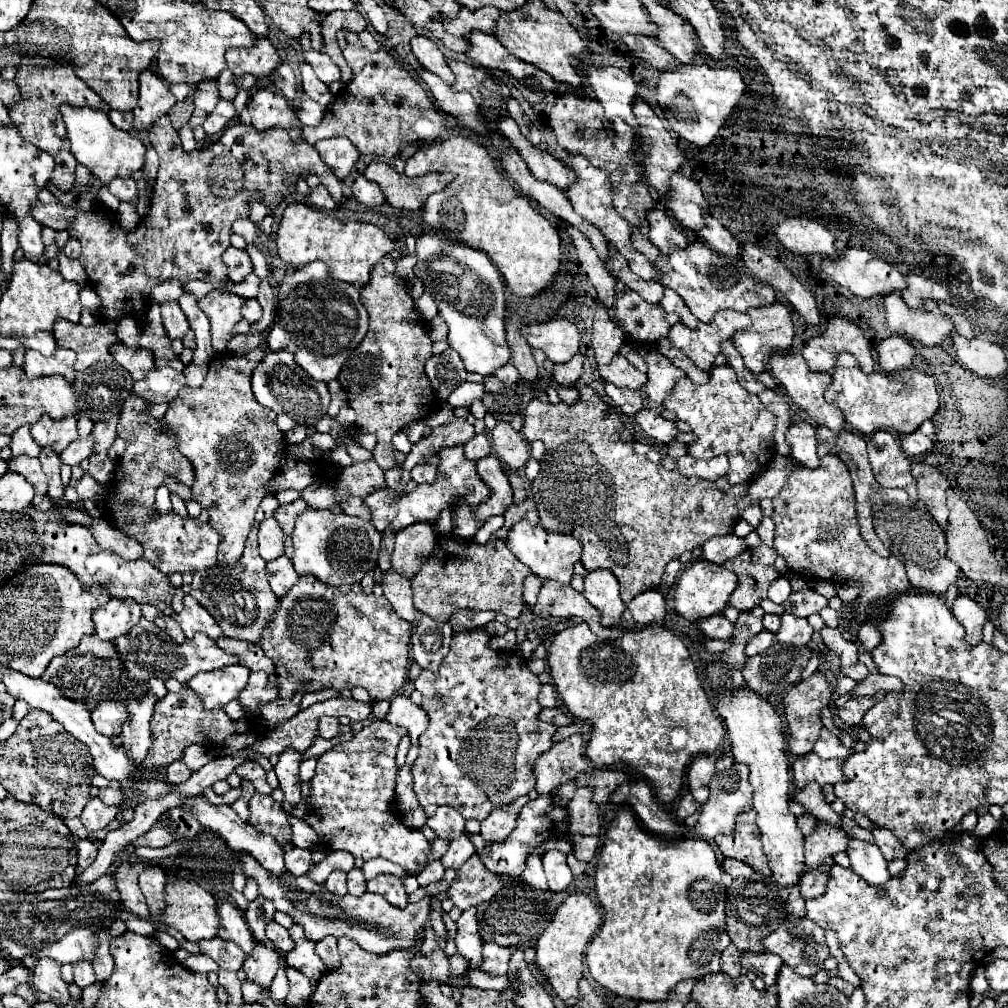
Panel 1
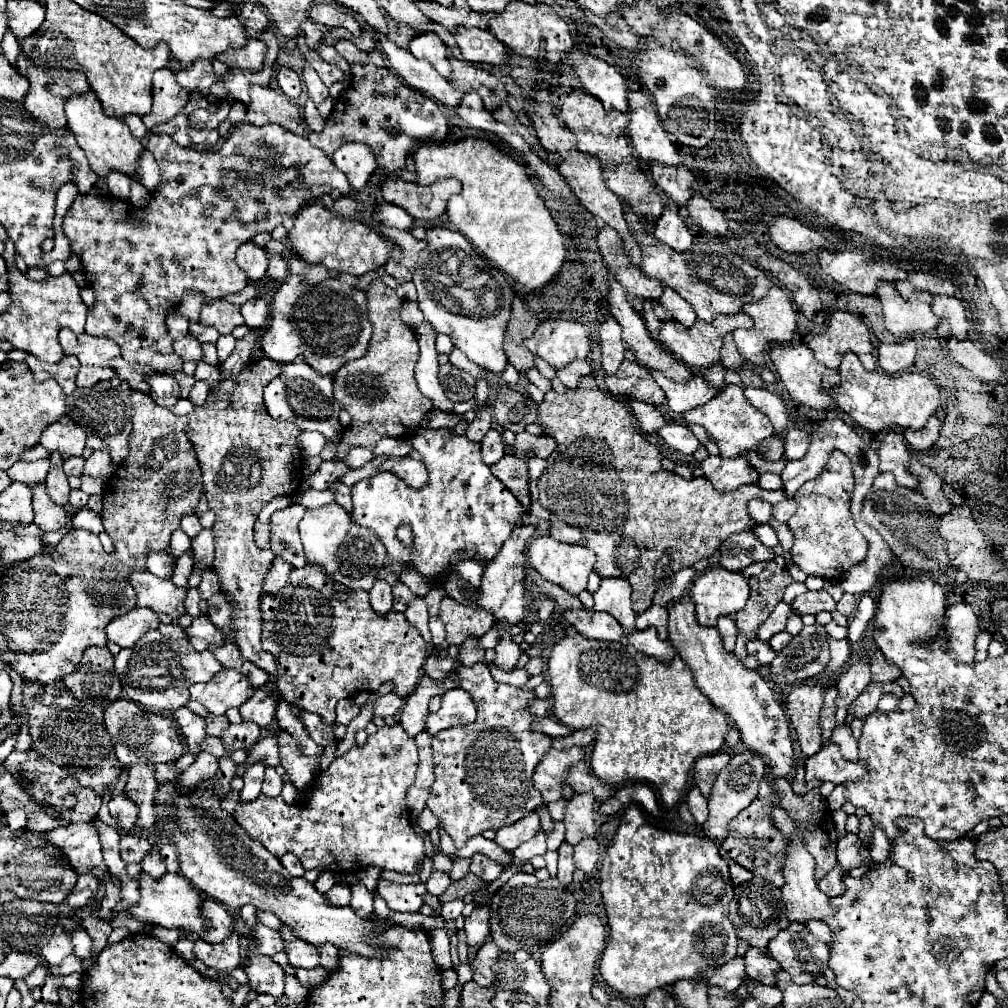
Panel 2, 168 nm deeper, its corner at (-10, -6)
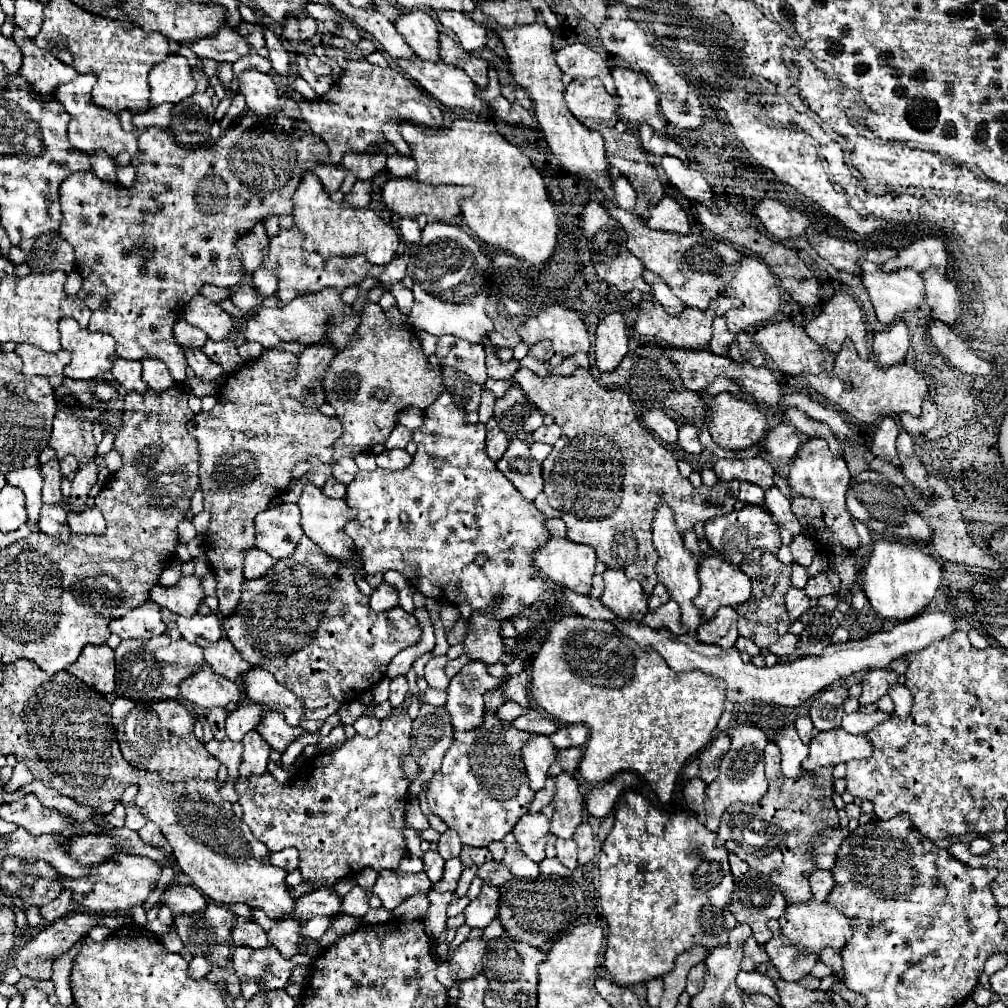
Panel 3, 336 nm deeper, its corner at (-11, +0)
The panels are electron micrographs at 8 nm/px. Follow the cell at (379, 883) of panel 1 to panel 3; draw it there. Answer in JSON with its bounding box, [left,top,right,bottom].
[372,870,432,910]

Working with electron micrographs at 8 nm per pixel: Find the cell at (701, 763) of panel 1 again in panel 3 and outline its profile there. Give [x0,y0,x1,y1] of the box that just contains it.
[700,732,730,784]

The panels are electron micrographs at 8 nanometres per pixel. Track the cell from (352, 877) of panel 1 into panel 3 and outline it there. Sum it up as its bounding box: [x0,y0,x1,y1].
[342,886,368,918]

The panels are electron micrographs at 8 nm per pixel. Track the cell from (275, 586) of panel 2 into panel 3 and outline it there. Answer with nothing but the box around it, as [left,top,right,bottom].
[244,548,278,580]

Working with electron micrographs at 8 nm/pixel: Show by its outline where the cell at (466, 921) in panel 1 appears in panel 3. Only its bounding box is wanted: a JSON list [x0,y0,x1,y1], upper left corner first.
[464,880,500,928]

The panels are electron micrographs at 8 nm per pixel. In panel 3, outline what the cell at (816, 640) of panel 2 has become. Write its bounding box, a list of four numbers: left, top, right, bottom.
[796,606,838,656]

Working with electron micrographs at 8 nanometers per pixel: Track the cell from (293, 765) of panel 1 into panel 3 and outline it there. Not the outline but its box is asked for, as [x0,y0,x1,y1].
[256,710,296,754]

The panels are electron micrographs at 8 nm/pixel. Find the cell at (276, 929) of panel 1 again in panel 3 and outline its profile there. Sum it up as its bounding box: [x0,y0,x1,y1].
[232,920,270,948]

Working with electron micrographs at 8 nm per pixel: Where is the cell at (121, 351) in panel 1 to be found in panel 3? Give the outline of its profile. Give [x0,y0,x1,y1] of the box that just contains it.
[112,358,148,392]

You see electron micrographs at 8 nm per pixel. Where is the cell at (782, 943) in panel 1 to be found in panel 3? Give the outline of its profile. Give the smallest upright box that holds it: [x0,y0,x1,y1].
[764,930,818,982]

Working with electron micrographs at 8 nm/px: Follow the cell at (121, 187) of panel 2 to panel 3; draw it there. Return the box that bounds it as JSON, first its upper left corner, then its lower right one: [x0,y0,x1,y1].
[90,150,118,184]

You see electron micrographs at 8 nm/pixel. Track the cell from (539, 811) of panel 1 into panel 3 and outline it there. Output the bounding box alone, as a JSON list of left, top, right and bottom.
[460,846,492,866]

